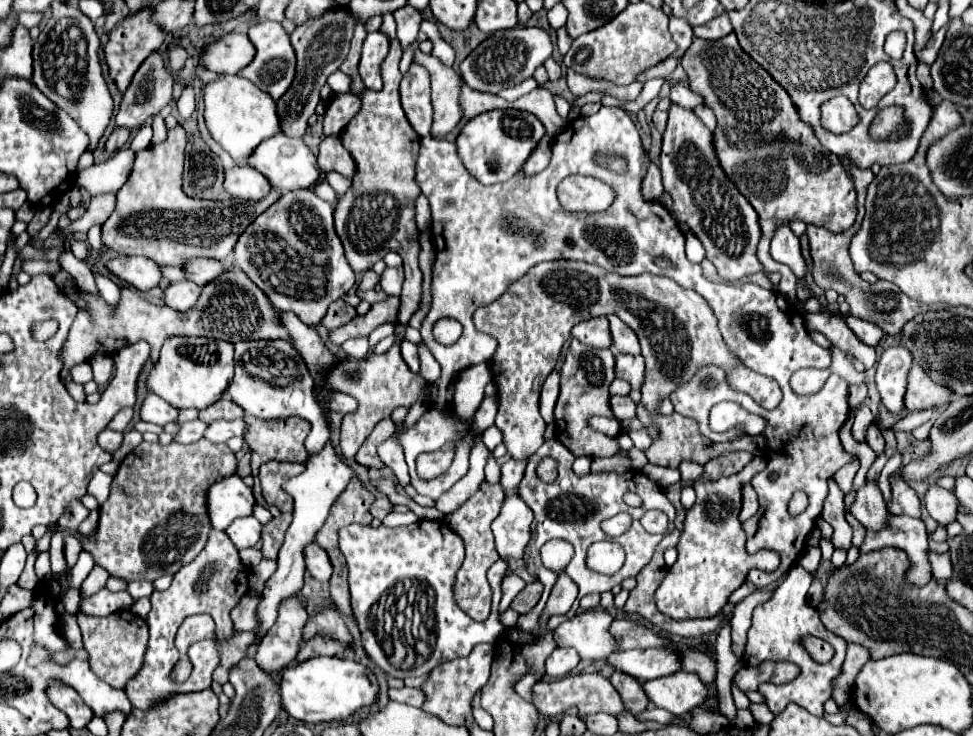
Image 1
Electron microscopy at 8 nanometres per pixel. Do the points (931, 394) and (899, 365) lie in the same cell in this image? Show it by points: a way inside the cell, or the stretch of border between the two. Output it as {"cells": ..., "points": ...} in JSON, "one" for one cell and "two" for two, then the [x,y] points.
{"cells":"two","points":[[905,407],[907,379],[909,371],[911,370],[913,364]]}

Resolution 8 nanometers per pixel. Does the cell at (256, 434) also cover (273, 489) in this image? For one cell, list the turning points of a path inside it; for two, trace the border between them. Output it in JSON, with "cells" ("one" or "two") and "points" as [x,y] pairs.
{"cells":"two","points":[[269,505],[265,501],[265,498],[262,494],[262,487],[259,479],[260,466],[264,462],[270,460],[279,460],[282,462],[305,462]]}

